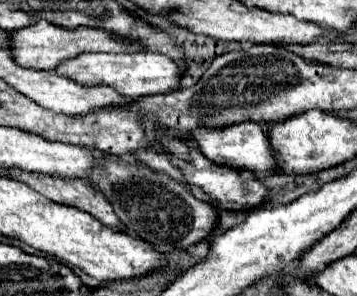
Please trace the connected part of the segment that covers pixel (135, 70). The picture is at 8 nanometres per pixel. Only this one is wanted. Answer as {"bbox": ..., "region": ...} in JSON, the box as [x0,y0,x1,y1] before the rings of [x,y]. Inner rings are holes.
{"bbox":[53,51,181,99],"region":[[[139,51],[139,53],[83,53],[83,55],[77,55],[75,59],[67,59],[67,61],[59,63],[53,71],[57,75],[63,75],[79,85],[85,85],[85,87],[95,87],[95,85],[117,87],[117,91],[123,93],[123,97],[131,97],[131,99],[175,91],[175,89],[179,89],[179,79],[181,79],[179,67],[167,55],[147,53],[147,51]]]}

